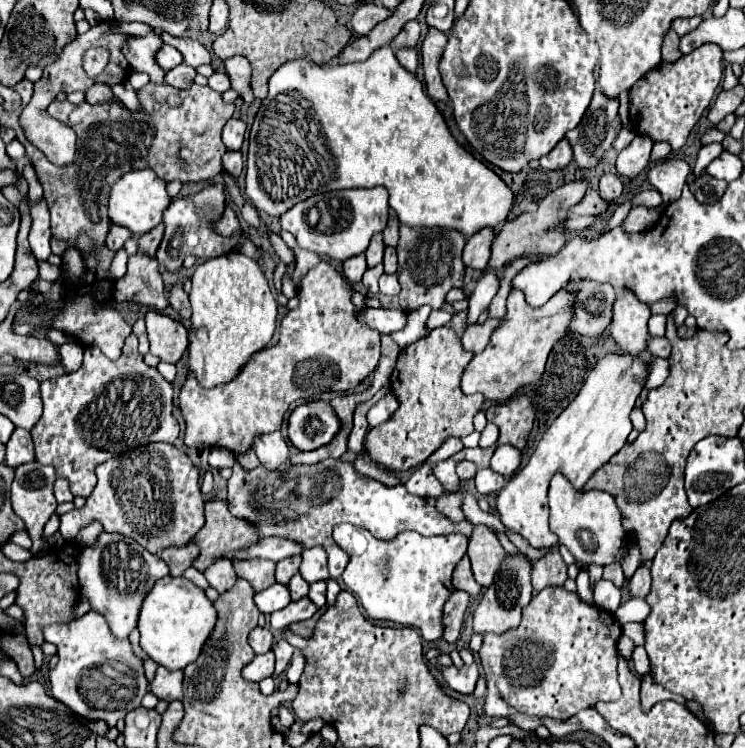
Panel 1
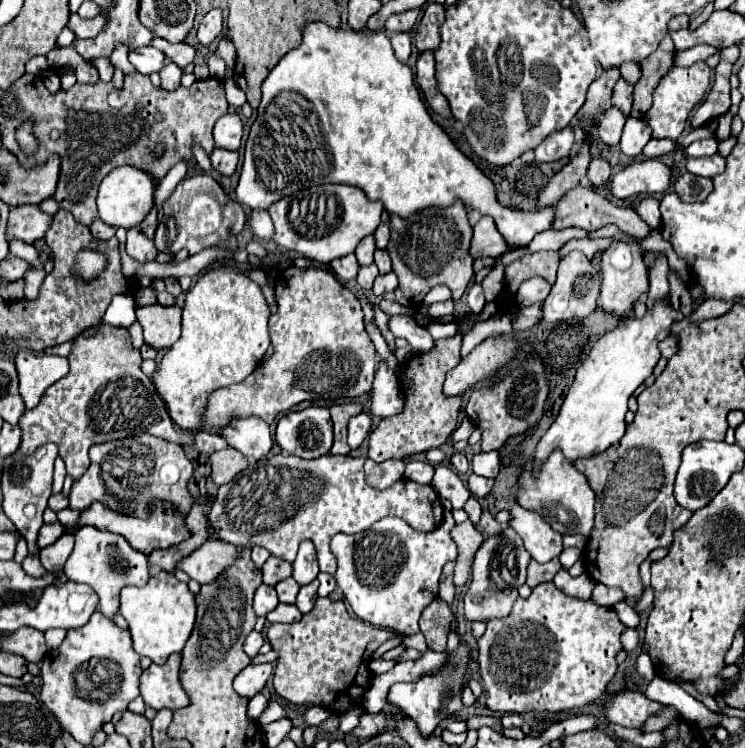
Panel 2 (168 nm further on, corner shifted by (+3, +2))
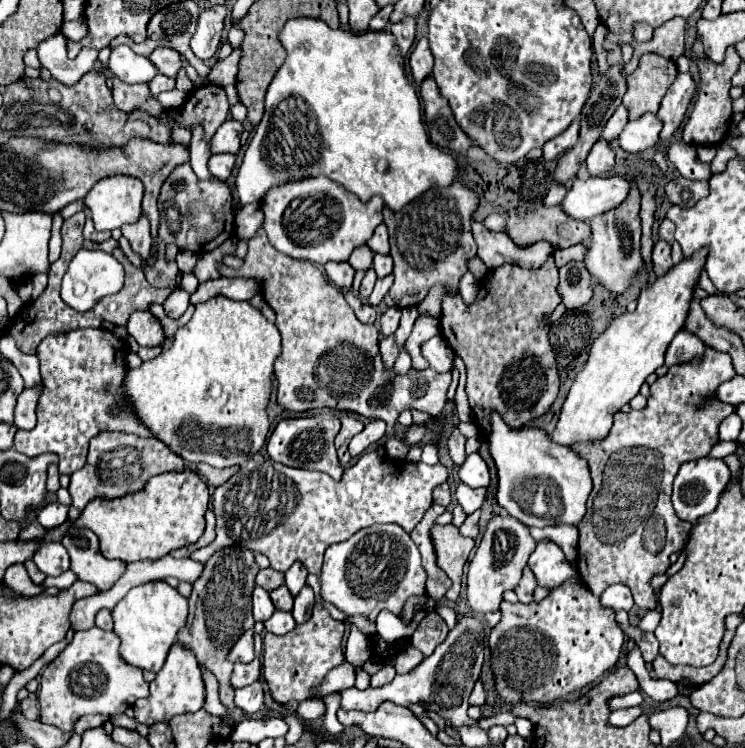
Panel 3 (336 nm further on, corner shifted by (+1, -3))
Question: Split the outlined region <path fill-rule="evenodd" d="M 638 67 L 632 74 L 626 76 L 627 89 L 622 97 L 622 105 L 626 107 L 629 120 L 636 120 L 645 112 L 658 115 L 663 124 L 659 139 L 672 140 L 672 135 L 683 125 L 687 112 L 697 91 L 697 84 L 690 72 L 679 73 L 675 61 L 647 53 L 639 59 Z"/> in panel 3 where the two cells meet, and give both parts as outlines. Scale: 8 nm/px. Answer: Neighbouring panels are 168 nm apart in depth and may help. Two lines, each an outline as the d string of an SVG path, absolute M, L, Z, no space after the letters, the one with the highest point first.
M647 53L639 59L638 67L626 76L627 89L622 97L629 120L636 120L645 112L658 113L660 102L679 74L675 61Z
M690 72L676 75L672 85L666 90L658 109L658 119L663 124L659 139L672 140L672 135L683 125L687 112L697 91Z

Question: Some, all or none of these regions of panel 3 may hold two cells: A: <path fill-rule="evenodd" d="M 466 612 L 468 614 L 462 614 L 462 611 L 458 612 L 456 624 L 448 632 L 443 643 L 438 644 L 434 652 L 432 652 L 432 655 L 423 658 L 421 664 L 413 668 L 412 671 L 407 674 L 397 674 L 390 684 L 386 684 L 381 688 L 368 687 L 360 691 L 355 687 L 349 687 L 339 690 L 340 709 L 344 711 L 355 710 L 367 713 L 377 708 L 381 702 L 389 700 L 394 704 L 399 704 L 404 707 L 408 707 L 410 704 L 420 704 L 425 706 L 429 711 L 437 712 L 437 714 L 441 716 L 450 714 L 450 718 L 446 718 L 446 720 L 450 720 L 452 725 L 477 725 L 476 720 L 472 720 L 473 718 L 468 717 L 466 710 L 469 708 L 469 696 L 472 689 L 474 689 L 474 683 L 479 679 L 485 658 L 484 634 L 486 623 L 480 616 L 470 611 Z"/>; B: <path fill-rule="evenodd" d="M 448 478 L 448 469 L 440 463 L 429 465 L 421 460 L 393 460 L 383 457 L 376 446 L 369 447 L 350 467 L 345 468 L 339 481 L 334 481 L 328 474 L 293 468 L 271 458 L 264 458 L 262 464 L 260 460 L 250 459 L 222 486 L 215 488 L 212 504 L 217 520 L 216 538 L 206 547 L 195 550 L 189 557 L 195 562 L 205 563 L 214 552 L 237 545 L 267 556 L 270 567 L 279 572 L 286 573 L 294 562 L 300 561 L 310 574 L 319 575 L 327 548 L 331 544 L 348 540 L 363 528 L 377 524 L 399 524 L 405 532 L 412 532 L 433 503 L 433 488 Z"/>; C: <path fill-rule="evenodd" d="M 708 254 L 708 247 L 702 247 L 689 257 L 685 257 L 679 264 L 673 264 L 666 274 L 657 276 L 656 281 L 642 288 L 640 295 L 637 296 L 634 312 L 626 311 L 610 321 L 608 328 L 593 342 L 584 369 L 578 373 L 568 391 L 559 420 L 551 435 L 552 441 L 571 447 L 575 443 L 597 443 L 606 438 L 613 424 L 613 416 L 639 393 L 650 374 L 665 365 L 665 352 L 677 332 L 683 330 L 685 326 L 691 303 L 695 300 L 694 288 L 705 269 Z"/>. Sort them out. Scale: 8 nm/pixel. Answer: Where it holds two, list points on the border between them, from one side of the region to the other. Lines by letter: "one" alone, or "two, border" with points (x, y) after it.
A: one
B: one
C: one

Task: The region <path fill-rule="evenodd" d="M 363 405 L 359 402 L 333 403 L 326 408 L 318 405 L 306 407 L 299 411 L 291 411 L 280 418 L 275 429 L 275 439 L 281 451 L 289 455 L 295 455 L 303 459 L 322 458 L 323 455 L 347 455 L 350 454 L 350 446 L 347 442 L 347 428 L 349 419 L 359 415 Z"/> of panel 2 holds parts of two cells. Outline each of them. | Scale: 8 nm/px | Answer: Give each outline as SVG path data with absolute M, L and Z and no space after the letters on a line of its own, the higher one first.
M359 402L333 403L329 407L331 420L333 423L333 445L330 448L330 455L350 454L350 446L347 442L347 428L349 419L359 415L363 410L363 405Z
M312 405L280 418L275 439L281 451L303 459L322 458L333 445L333 423L326 407Z

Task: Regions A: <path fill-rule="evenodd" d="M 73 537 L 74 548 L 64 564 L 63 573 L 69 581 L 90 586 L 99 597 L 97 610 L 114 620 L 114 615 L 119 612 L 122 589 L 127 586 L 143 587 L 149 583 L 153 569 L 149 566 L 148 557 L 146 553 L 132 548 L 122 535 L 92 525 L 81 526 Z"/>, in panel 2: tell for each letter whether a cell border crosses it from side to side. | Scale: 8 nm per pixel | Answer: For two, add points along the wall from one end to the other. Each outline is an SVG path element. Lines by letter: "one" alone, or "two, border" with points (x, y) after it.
A: one

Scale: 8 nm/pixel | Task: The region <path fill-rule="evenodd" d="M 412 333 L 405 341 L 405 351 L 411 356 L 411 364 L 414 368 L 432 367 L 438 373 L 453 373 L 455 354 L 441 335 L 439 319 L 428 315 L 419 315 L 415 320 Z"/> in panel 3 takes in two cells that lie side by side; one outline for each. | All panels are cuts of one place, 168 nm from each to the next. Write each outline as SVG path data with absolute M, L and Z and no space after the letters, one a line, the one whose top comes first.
M419 315L415 321L412 333L405 341L405 351L411 356L411 364L414 368L429 367L428 360L425 360L422 355L421 347L430 338L441 335L439 319L428 315Z
M442 335L430 338L423 344L421 351L425 360L428 360L429 367L432 367L436 372L456 372L454 368L455 354Z

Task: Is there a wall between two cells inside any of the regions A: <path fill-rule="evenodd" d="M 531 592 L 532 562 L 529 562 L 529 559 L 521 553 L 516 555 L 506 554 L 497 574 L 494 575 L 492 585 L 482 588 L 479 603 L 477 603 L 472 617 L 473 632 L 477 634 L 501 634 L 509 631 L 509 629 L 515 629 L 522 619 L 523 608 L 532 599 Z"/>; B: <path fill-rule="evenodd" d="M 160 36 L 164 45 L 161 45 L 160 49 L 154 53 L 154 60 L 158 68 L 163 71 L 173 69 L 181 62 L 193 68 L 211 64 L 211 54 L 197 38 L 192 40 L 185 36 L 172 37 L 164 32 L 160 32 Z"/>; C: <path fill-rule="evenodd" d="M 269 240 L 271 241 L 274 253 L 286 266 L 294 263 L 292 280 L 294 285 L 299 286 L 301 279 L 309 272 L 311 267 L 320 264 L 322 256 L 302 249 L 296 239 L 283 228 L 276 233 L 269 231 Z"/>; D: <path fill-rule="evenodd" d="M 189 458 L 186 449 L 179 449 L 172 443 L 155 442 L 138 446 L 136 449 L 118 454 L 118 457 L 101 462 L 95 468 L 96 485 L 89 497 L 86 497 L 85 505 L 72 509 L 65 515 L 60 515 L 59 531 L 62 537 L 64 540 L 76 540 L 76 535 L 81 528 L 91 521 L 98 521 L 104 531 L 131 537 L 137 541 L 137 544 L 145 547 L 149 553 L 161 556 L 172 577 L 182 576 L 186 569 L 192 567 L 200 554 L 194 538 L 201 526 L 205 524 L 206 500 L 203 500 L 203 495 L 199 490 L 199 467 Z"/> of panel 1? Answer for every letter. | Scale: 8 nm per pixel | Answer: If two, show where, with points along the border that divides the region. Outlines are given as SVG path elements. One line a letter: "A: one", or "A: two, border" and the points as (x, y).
A: one
B: two, border (164, 44), (170, 44), (180, 54), (182, 61)
C: two, border (276, 233), (293, 253), (294, 263)
D: two, border (193, 540), (189, 540), (181, 546), (164, 548), (159, 553), (160, 555)

